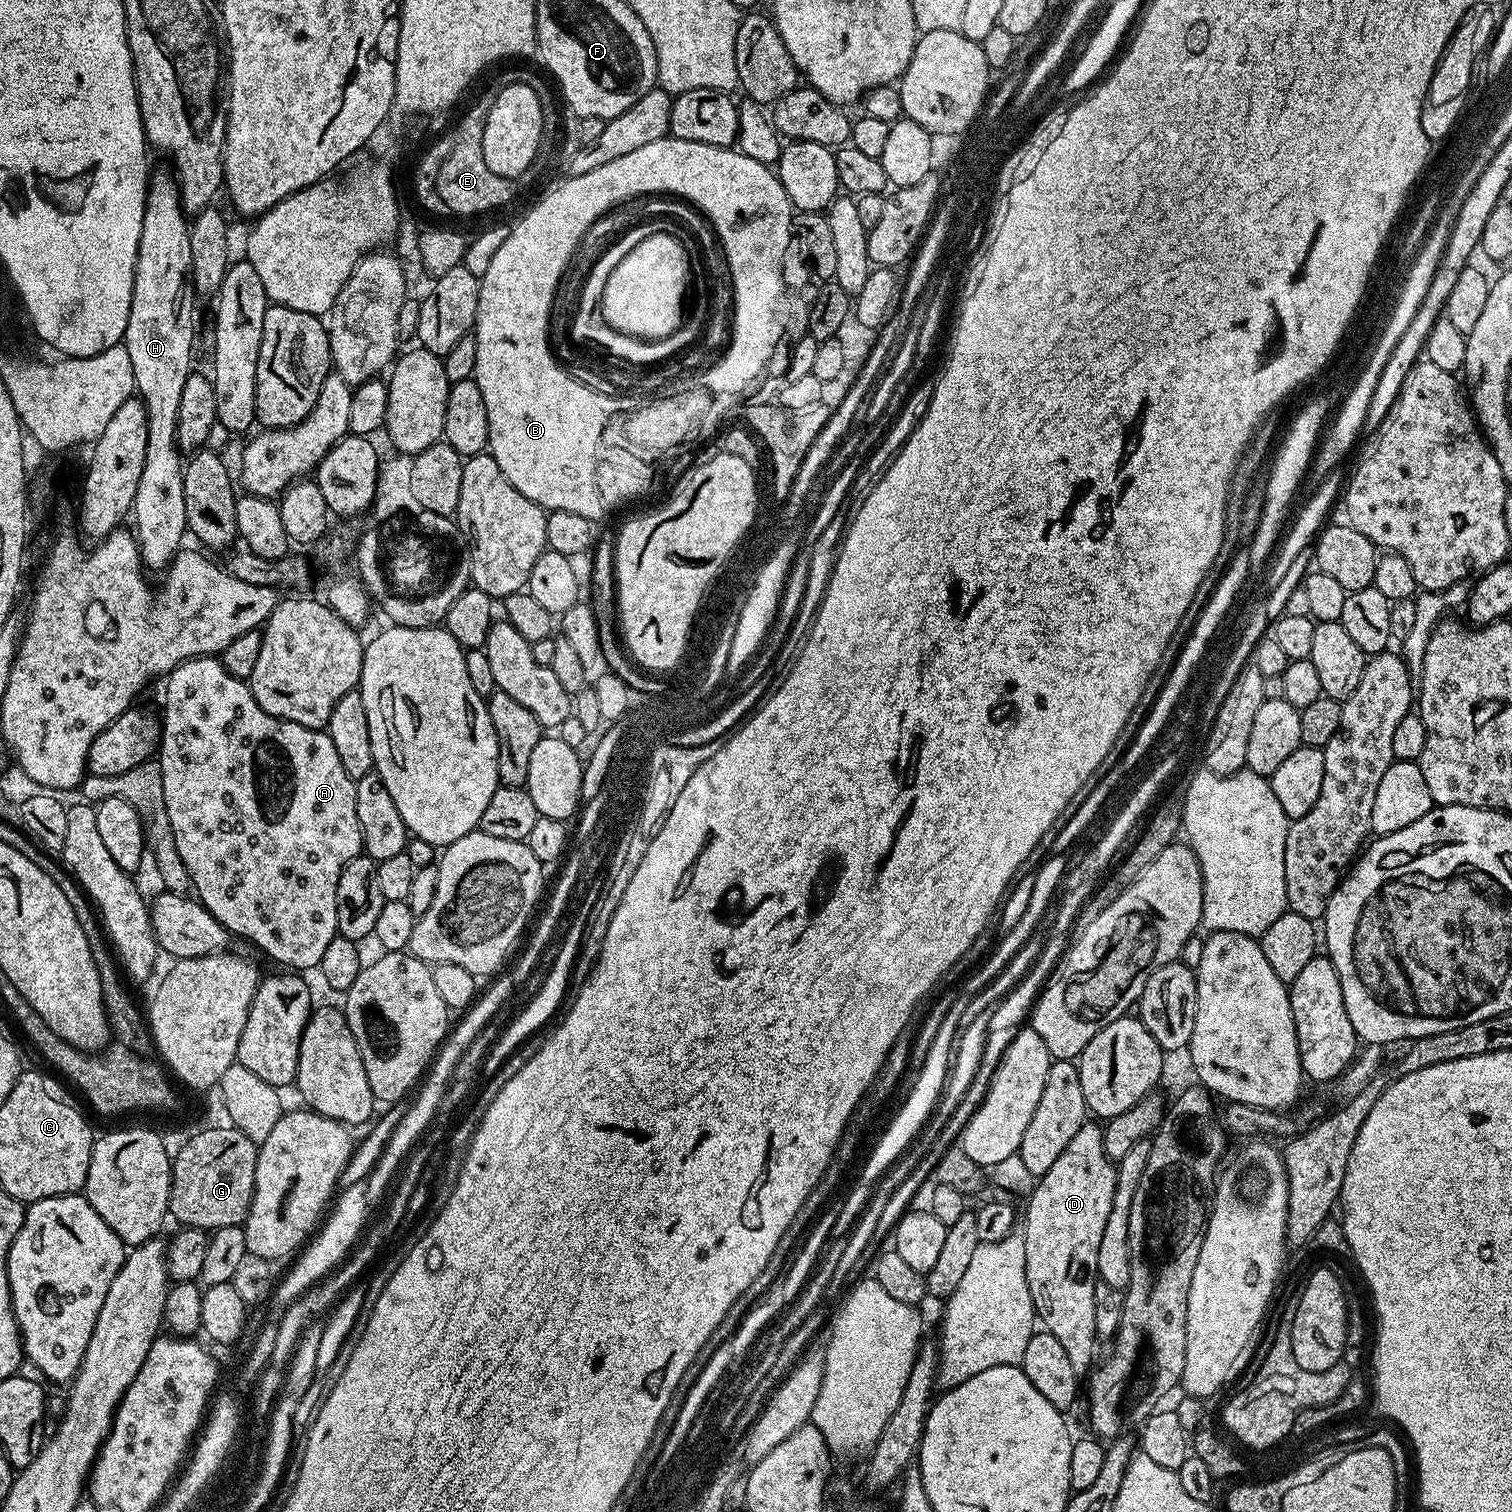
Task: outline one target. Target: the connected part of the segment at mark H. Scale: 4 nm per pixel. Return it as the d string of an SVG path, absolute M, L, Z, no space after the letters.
M153 171L148 177L148 193L144 203L142 234L138 242L136 269L134 270L134 290L130 298L130 318L122 344L130 354L134 372L135 391L144 401L148 415L146 430L146 462L142 466L142 478L138 481L138 494L132 503L131 515L136 516L134 535L140 546L140 561L145 569L167 569L181 551L180 544L188 532L186 522L186 498L182 498L184 469L182 453L177 447L176 427L178 426L178 406L181 405L182 388L187 376L193 371L192 343L196 340L196 287L190 283L192 278L192 259L190 258L189 217L180 201L180 185L173 173Z

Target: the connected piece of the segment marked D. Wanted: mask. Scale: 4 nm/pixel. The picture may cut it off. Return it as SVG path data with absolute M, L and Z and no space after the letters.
M1099 1123L1083 1124L1070 1144L1062 1150L1058 1160L1044 1176L1036 1181L1031 1196L1027 1197L1028 1209L1022 1212L1022 1233L1026 1246L1026 1283L1033 1296L1036 1319L1043 1329L1054 1334L1069 1356L1070 1366L1078 1380L1085 1379L1094 1366L1094 1350L1098 1345L1094 1315L1094 1294L1098 1277L1098 1245L1102 1242L1102 1230L1106 1230L1106 1218L1110 1218L1110 1206L1116 1189L1116 1164L1104 1152L1104 1130Z

